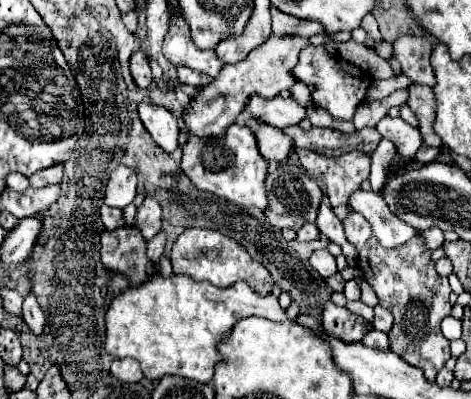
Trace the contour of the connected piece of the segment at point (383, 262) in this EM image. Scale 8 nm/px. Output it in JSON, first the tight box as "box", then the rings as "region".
{"box":[344,212,452,382],"region":[[[356,212],[344,218],[344,230],[348,242],[352,242],[358,250],[360,270],[376,292],[380,306],[388,308],[394,316],[394,326],[388,332],[390,352],[398,354],[406,364],[420,368],[424,372],[424,378],[434,382],[438,370],[442,370],[446,360],[450,358],[448,340],[440,332],[442,318],[448,316],[452,310],[452,304],[448,302],[448,296],[452,292],[448,278],[436,274],[430,250],[424,246],[424,240],[420,236],[408,240],[398,248],[388,250],[380,246],[380,242],[376,242],[368,220]]]}

